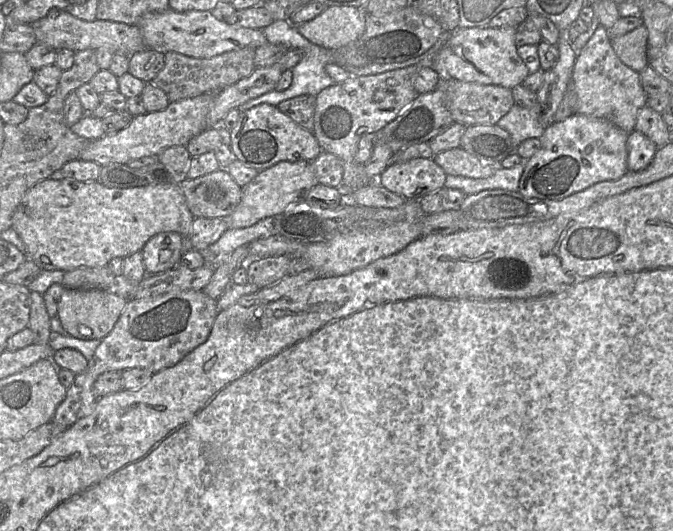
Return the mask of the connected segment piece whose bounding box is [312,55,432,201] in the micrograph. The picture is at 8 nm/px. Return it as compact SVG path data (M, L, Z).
M432 56L406 68L381 74L350 76L342 83L336 83L316 95L312 133L323 152L339 157L344 165L341 185L338 187L347 201L358 189L371 183L364 164L356 161L357 144L365 134L373 134L393 121L418 96L413 87L413 75L421 67L432 67Z

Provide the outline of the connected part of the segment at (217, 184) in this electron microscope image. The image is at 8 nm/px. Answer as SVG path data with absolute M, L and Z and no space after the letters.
M223 168L179 184L195 218L228 218L239 205L242 188Z

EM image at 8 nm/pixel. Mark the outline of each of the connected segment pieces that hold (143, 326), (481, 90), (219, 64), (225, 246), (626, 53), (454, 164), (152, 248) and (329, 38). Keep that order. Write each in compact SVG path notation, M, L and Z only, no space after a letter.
M203 290L171 291L154 297L128 300L114 328L96 348L87 369L76 375L72 385L67 388L66 396L57 407L50 422L71 426L79 419L91 414L98 400L94 392L94 383L105 372L145 368L157 373L177 364L189 352L207 340L218 313L217 300L206 295Z
M442 78L447 108L465 126L495 125L515 105L512 89Z
M245 47L212 58L193 58L176 52L166 52L164 66L151 83L162 89L170 102L193 98L205 93L216 93L250 75L255 70L256 48Z
M267 217L256 224L245 228L228 228L214 244L210 245L208 252L216 259L231 254L237 248L251 242L274 235L275 217Z
M642 24L633 31L611 39L611 45L619 59L629 68L640 73L648 65L648 31Z
M461 147L436 154L434 161L447 175L474 179L488 178L501 168L501 164L480 160Z
M161 232L141 250L147 274L158 274L176 267L187 250L186 238L177 232Z
M354 6L327 7L313 20L297 26L307 40L326 49L339 49L356 41L365 27L365 10Z

